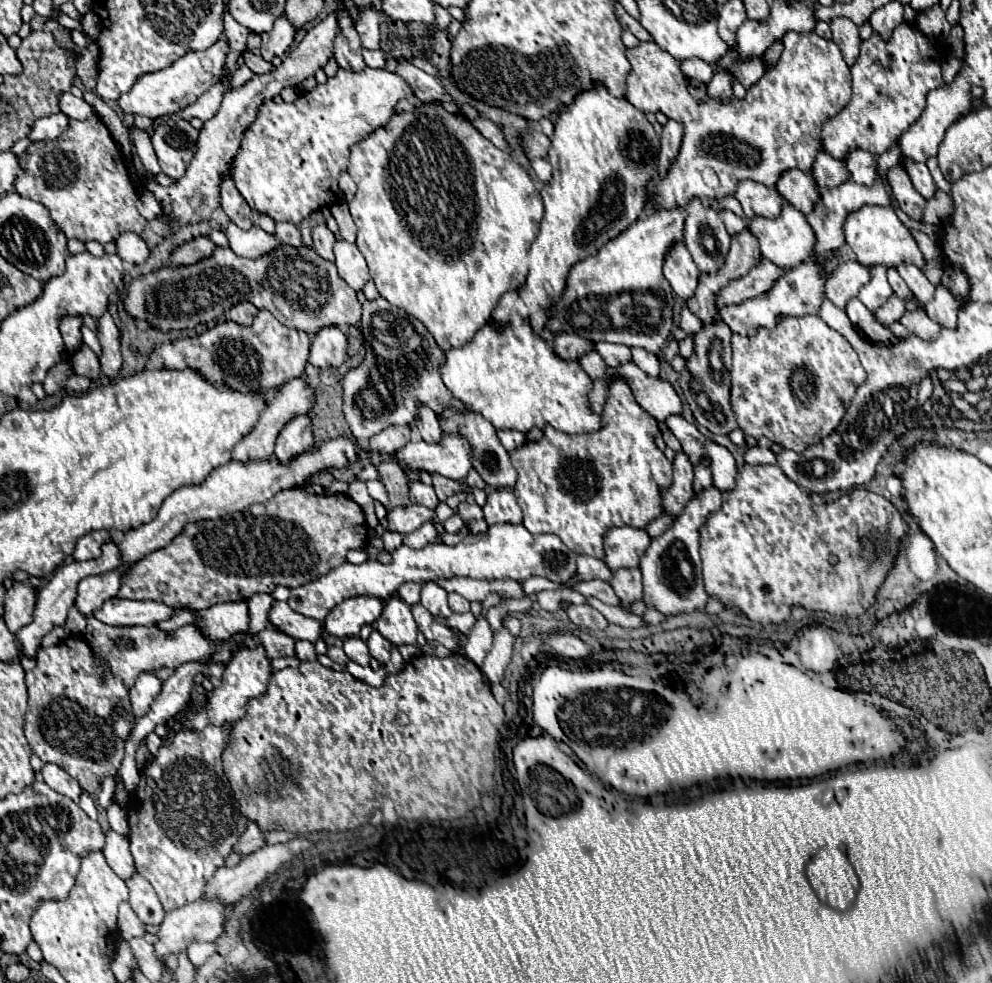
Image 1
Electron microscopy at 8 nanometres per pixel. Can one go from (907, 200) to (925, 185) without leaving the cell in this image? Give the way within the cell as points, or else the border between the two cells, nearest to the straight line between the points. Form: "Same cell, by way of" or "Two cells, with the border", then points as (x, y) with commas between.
Two cells, with the border (903, 164), (914, 188), (921, 194), (921, 197), (926, 199)

